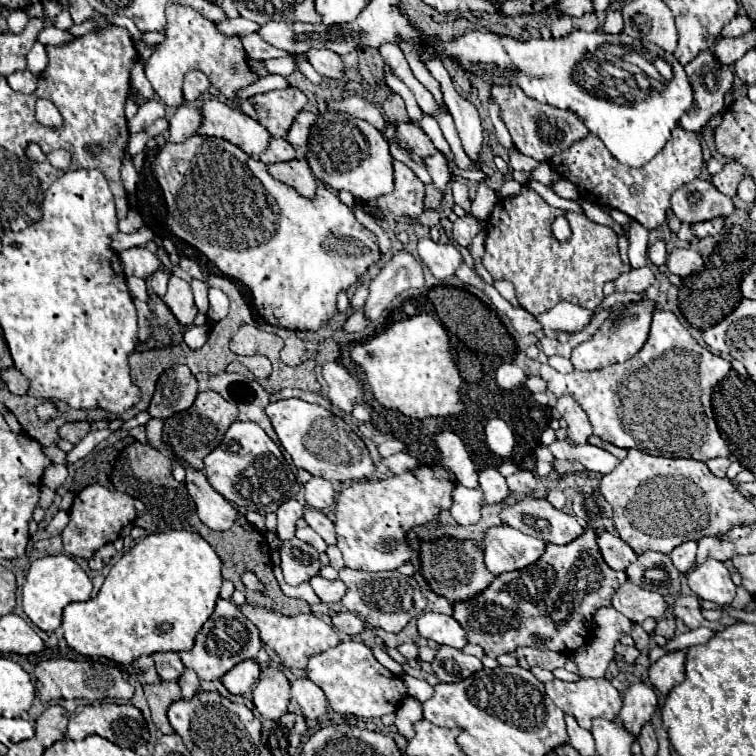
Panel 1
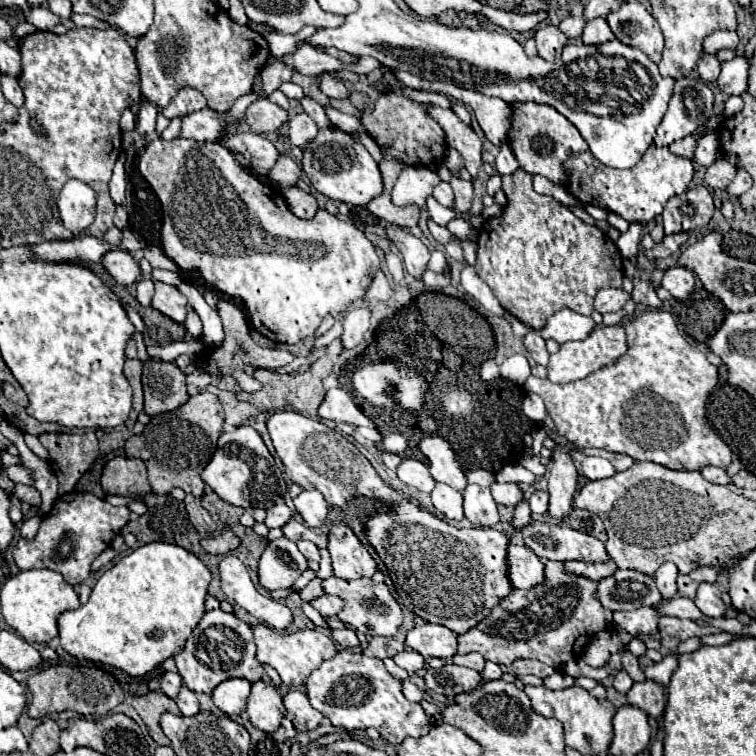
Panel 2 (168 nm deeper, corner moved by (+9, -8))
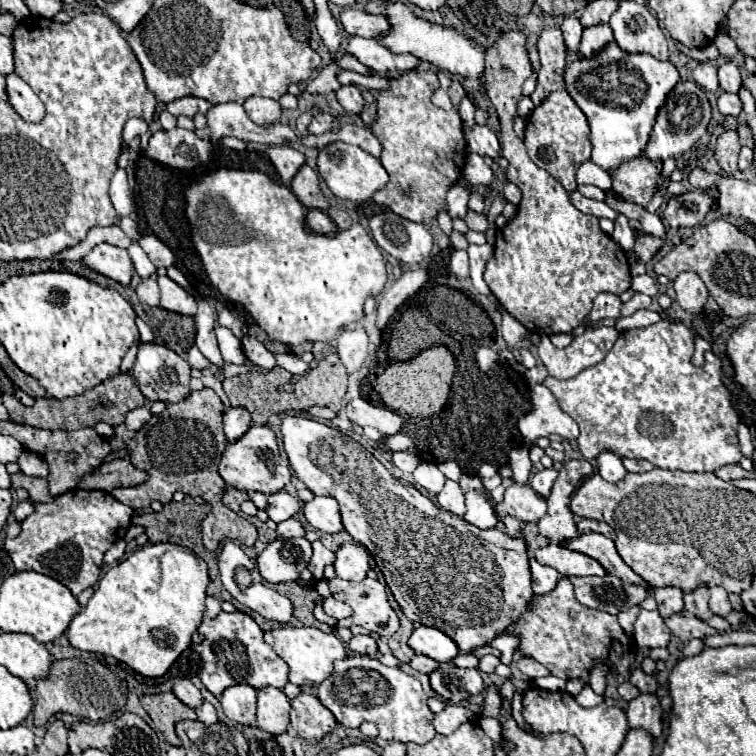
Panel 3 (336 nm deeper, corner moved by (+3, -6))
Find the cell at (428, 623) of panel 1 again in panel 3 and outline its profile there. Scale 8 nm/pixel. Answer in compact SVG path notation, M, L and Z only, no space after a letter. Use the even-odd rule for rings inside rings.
M420 624L410 640L408 640L408 646L416 652L416 654L424 654L436 662L450 662L454 656L458 656L458 646L456 642L446 636L442 630L438 628L432 628L432 626L424 626Z

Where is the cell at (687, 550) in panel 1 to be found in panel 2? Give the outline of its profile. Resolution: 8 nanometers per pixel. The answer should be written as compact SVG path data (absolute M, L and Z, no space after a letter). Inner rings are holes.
M666 562L656 570L654 580L664 600L670 600L676 596L676 576L678 576L678 568L672 562Z

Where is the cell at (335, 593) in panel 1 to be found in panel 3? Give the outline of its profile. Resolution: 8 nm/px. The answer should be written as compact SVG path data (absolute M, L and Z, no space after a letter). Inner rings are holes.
M324 598L324 612L336 620L348 618L352 614L352 608L344 602L338 602L336 598Z

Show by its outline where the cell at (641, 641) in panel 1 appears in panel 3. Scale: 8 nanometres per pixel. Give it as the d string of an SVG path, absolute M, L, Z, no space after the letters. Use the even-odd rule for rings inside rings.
M632 668L630 672L630 682L640 690L640 692L656 692L656 678L652 674L642 672L640 668Z

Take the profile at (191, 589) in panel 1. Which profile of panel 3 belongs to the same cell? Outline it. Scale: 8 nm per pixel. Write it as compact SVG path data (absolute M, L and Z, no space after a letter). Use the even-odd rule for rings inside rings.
M144 544L122 564L108 570L100 580L96 592L88 600L88 606L76 614L66 630L68 642L84 652L100 652L112 656L138 674L148 678L160 678L168 672L172 662L190 646L190 638L202 624L206 610L206 586L208 586L208 566L190 548L178 544Z

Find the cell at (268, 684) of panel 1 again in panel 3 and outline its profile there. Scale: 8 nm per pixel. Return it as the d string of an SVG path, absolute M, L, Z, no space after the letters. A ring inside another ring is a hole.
M266 686L258 690L258 726L274 736L286 732L288 726L288 712L290 712L290 700L288 696L274 688Z

